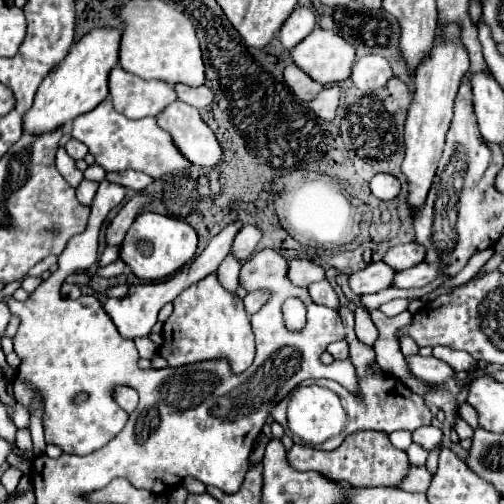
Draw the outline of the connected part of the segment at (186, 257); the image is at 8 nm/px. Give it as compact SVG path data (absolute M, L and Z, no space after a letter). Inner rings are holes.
M143 213L131 225L129 233L121 243L121 259L131 267L131 271L145 281L159 281L177 273L185 263L189 263L197 249L197 235L191 225L181 219L165 217L157 213Z

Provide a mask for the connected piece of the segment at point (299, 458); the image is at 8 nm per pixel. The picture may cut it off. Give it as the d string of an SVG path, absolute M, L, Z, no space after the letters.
M357 431L355 435L349 435L335 451L321 451L295 443L287 451L287 461L297 471L319 471L323 477L333 479L337 483L347 483L349 487L395 485L401 483L409 471L407 453L395 449L389 437L381 431Z

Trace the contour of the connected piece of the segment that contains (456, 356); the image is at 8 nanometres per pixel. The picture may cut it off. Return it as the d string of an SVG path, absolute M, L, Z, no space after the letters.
M436 346L435 357L449 363L455 371L467 371L469 367L477 365L477 361L471 355L467 355L465 351L455 351L447 346Z

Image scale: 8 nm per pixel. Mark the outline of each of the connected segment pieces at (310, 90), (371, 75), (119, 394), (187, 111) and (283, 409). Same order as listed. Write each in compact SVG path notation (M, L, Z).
M289 63L285 67L285 83L293 89L293 93L303 101L313 101L315 95L323 89L321 83L313 81L305 71L301 71L295 63Z
M367 55L357 59L355 71L351 73L351 81L363 91L375 91L379 87L385 87L391 77L391 63L379 55Z
M117 386L113 389L112 396L128 414L131 414L138 406L138 393L127 386Z
M175 101L157 117L157 123L173 135L175 145L191 159L191 163L215 167L223 161L223 147L211 127L201 119L199 109Z
M285 397L281 403L277 403L275 405L275 409L271 411L271 415L273 415L273 419L277 421L282 427L285 427L285 431L287 431L287 404L289 403L289 399Z

